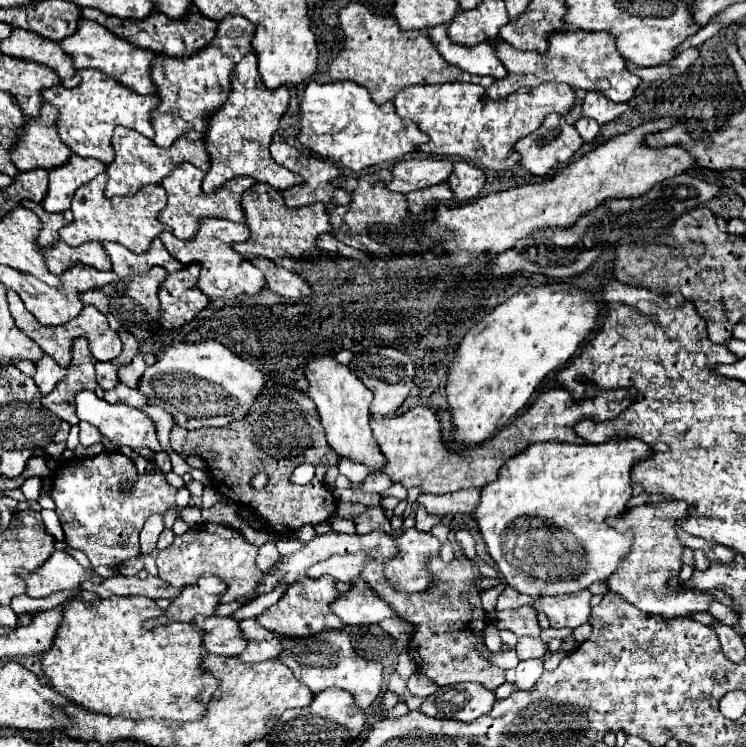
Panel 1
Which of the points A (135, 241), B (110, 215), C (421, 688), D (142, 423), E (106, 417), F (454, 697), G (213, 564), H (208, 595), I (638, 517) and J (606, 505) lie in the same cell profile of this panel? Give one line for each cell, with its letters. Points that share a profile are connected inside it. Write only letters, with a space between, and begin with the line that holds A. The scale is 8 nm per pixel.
A B
C
D E
F
G
H
I
J

